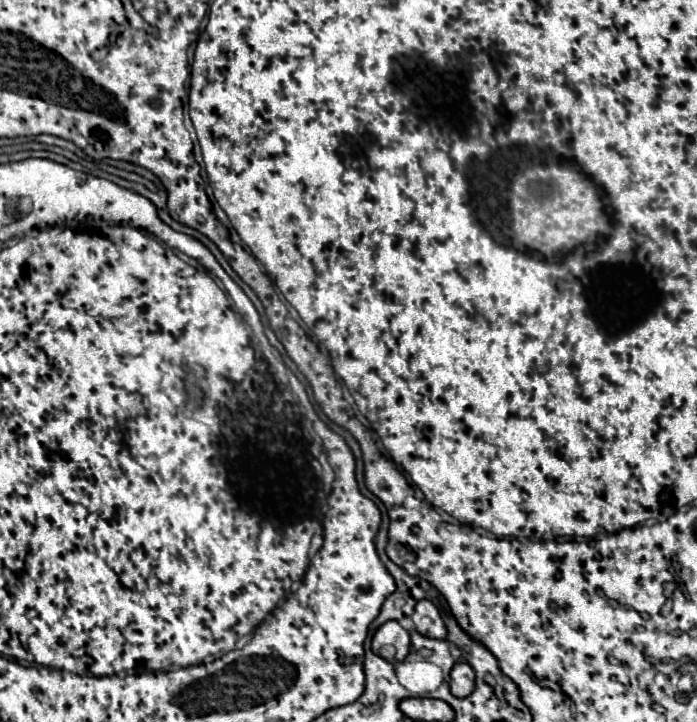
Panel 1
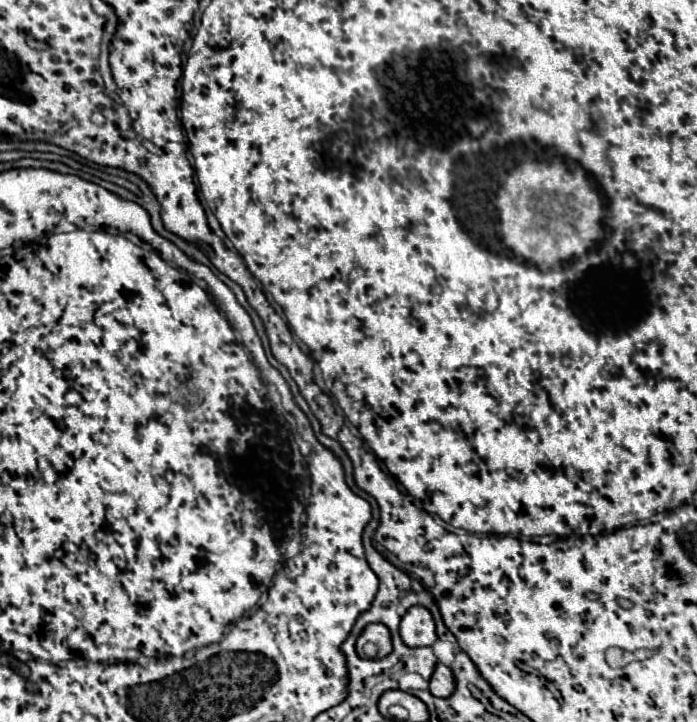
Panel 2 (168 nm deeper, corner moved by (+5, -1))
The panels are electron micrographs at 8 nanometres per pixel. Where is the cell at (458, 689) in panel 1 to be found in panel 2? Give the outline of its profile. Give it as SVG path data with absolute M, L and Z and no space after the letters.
M437 664L431 680L429 680L429 690L433 696L437 698L447 698L455 692L455 676L453 676L453 670L445 664Z

